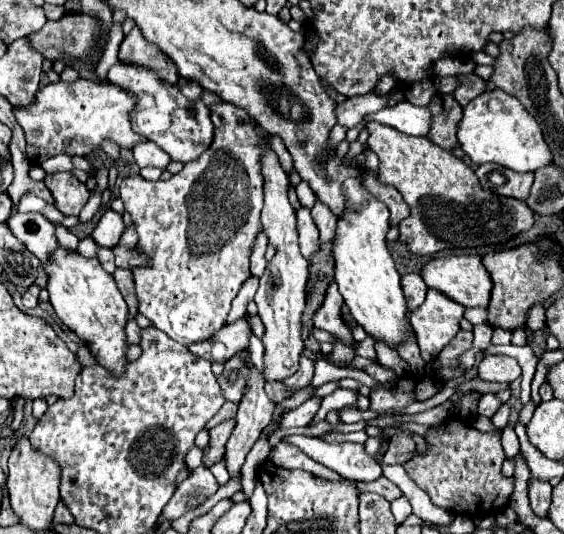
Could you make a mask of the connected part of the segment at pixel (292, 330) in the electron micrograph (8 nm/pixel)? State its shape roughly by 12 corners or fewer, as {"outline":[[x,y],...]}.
{"outline":[[263,154],[261,224],[277,254],[259,278],[263,378],[297,372],[307,260],[289,178]]}

